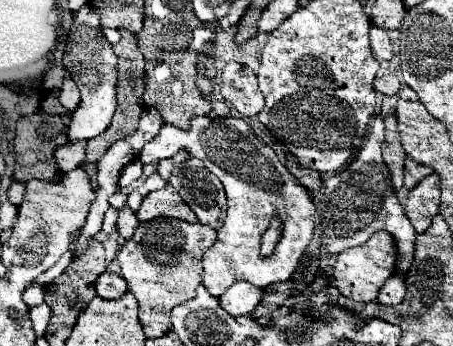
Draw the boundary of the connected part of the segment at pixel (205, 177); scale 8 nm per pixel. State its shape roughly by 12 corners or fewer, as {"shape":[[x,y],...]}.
{"shape":[[201,159],[177,165],[169,183],[201,223],[223,225],[223,185]]}

